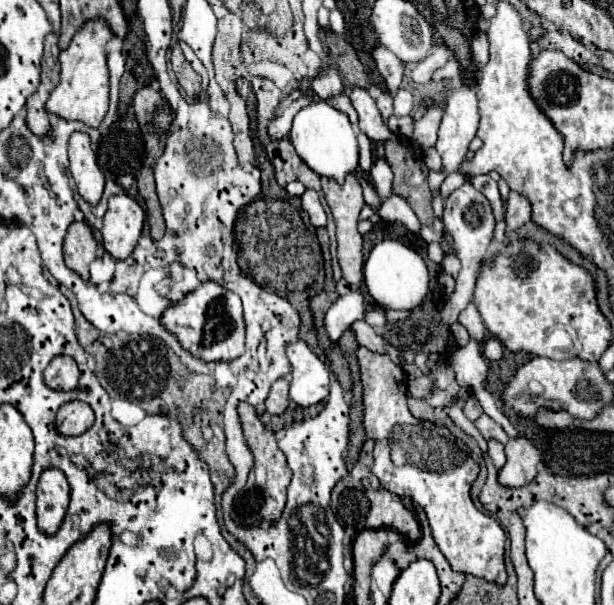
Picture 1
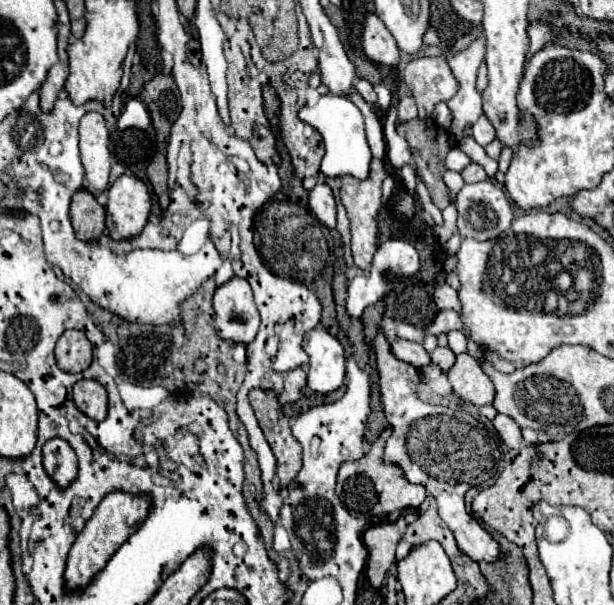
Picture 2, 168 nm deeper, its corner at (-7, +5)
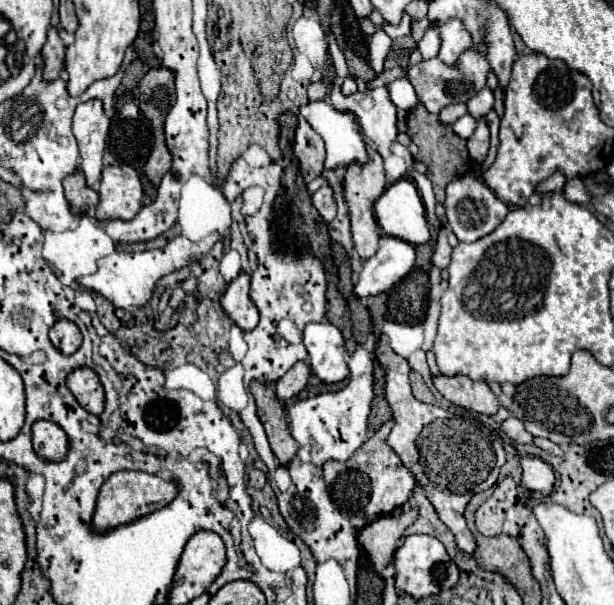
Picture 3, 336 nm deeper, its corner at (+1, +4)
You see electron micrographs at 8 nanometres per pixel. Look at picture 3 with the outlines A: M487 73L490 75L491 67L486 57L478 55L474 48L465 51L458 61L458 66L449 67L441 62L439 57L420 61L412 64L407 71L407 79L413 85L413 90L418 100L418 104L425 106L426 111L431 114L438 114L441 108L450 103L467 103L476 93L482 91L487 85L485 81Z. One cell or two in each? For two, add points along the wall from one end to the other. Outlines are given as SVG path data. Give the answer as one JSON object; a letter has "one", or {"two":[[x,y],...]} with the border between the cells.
{"A":"one"}

